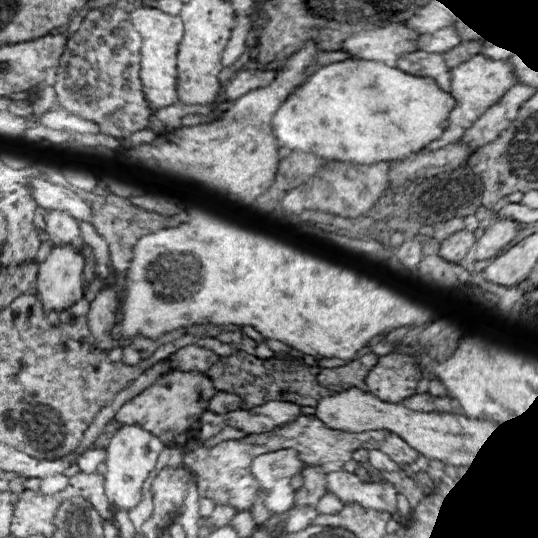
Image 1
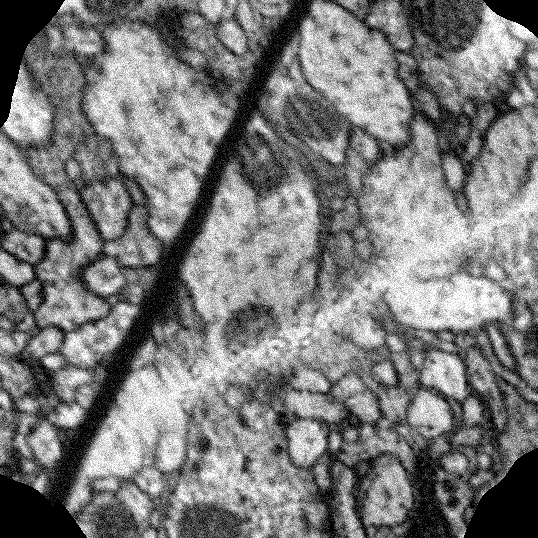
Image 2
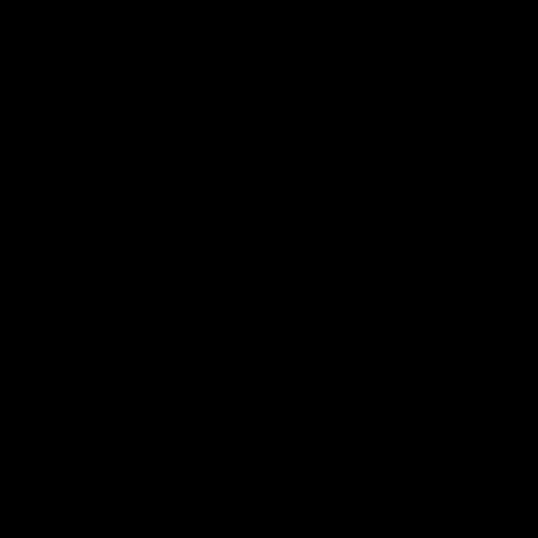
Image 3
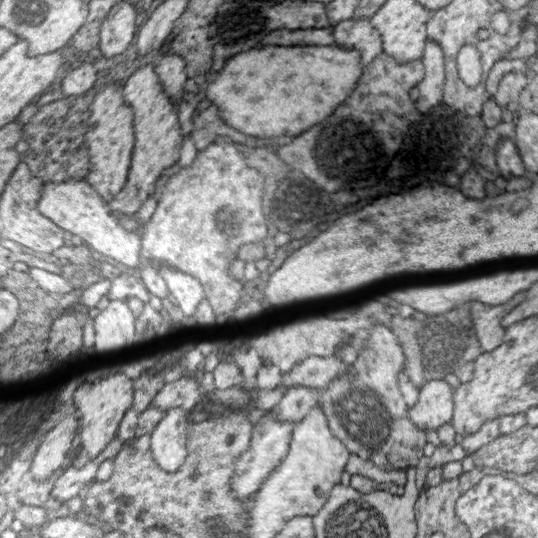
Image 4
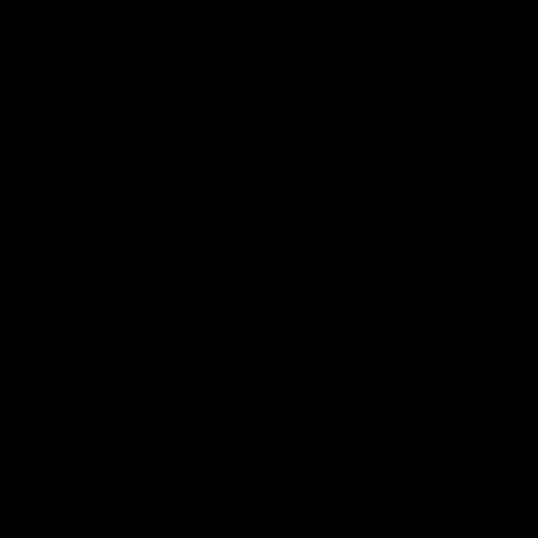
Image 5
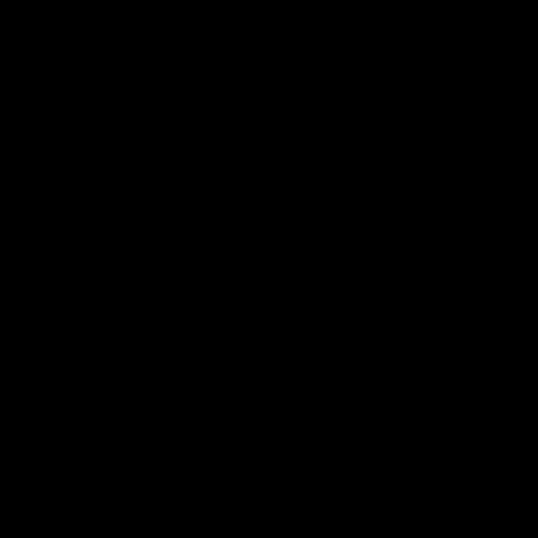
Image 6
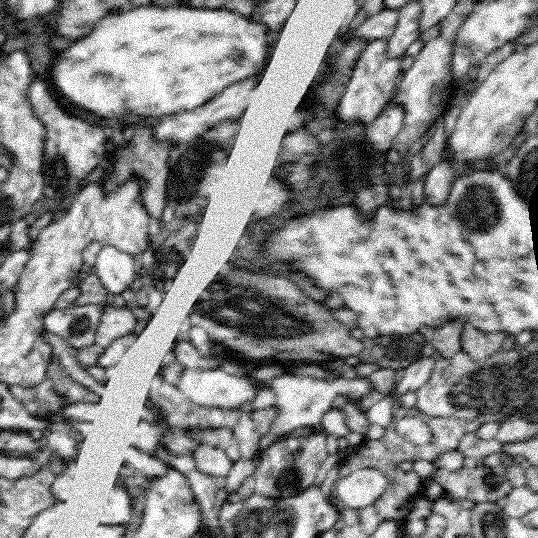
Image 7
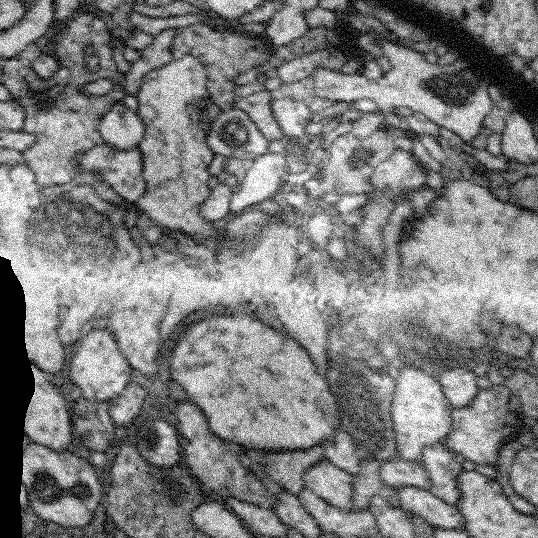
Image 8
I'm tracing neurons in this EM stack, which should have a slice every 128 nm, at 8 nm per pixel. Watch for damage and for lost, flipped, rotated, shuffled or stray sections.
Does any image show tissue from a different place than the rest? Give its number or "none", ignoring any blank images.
none

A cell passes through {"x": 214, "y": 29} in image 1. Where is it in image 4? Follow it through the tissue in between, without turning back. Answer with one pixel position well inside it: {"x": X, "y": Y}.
{"x": 157, "y": 142}

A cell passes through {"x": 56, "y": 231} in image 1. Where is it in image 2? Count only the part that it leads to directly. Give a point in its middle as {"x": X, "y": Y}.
{"x": 324, "y": 407}

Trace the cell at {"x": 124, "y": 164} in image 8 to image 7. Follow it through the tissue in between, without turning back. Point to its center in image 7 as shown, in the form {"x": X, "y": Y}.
{"x": 8, "y": 275}

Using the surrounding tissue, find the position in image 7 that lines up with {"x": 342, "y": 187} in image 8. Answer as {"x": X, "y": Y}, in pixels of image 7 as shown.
{"x": 226, "y": 280}

